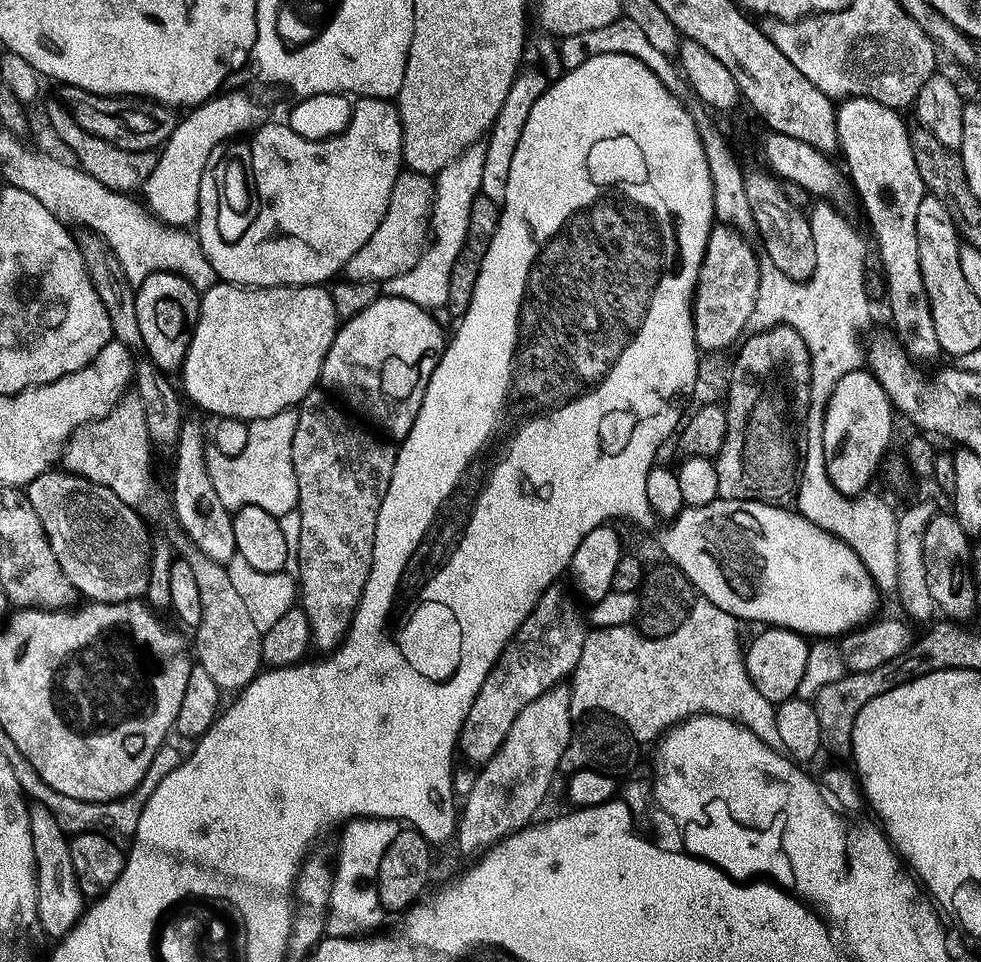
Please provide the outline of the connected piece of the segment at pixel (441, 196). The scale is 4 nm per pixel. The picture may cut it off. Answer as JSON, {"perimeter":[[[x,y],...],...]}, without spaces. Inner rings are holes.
{"perimeter":[[[477,142],[464,149],[462,154],[458,154],[458,158],[442,166],[440,172],[435,173],[430,243],[418,258],[414,270],[406,270],[406,274],[398,278],[383,281],[383,295],[406,298],[406,302],[414,302],[414,306],[422,306],[429,310],[443,309],[447,305],[448,295],[454,291],[452,271],[456,268],[456,259],[461,259],[470,230],[470,206],[474,198],[481,195],[484,163],[486,163],[486,143]]]}

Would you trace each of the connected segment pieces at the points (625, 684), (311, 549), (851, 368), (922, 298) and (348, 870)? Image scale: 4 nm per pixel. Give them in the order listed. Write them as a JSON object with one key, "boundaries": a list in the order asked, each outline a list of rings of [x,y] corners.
{"boundaries":[[[[697,598],[692,603],[686,622],[682,622],[674,634],[663,636],[660,640],[644,636],[627,624],[592,628],[585,635],[582,658],[578,658],[578,666],[570,677],[570,714],[580,718],[583,712],[609,712],[614,719],[624,723],[621,725],[631,732],[637,742],[659,741],[669,728],[690,716],[724,716],[727,720],[735,720],[743,728],[749,728],[759,740],[766,742],[766,746],[779,749],[776,705],[754,690],[754,682],[750,682],[746,674],[742,644],[739,644],[739,627],[741,625],[735,616],[726,614],[726,610],[718,610],[714,602]]],[[[320,386],[311,388],[300,399],[298,427],[294,430],[292,447],[294,474],[298,478],[296,506],[298,517],[300,516],[300,533],[296,540],[294,536],[294,568],[296,564],[300,571],[298,604],[310,622],[312,644],[320,647],[324,654],[331,653],[344,643],[358,602],[362,598],[362,590],[370,578],[378,510],[382,510],[382,498],[386,498],[386,490],[390,490],[390,478],[394,474],[396,461],[396,448],[391,443],[385,442],[367,427],[359,428],[355,419],[347,420],[328,399],[329,393]]],[[[826,210],[828,212],[811,213],[812,237],[814,238],[814,254],[816,261],[812,267],[812,274],[806,280],[791,280],[786,274],[782,274],[782,270],[778,270],[778,266],[774,266],[774,262],[767,258],[761,259],[760,263],[760,281],[758,282],[758,294],[754,302],[754,310],[750,314],[747,327],[752,332],[764,332],[768,328],[793,328],[802,338],[802,342],[806,344],[806,350],[810,356],[809,366],[811,368],[811,380],[808,386],[808,413],[806,414],[806,422],[804,426],[815,426],[819,432],[824,430],[824,411],[828,408],[828,400],[834,394],[834,386],[838,382],[838,378],[846,378],[846,374],[857,371],[865,363],[866,354],[862,349],[862,340],[860,344],[860,331],[868,324],[868,292],[864,289],[864,240],[847,224],[848,220],[835,210]]],[[[854,96],[845,99],[836,109],[836,137],[842,152],[844,148],[844,160],[848,163],[848,166],[846,165],[847,175],[851,179],[852,185],[855,188],[855,194],[858,197],[862,208],[864,204],[864,212],[868,215],[868,224],[872,227],[873,234],[876,235],[876,248],[880,251],[880,264],[884,267],[884,280],[888,283],[888,308],[892,311],[891,331],[894,333],[896,339],[900,341],[900,345],[908,351],[909,357],[911,357],[913,361],[924,362],[920,360],[928,360],[932,355],[937,355],[940,347],[938,338],[934,334],[934,320],[930,314],[928,295],[926,294],[926,288],[922,282],[920,263],[918,262],[918,206],[922,203],[922,198],[926,195],[926,189],[924,186],[924,179],[920,176],[920,167],[914,162],[914,150],[912,149],[912,137],[910,135],[909,127],[904,126],[904,120],[900,116],[903,115],[901,115],[897,109],[886,106],[882,102],[872,100],[868,96]]],[[[353,818],[343,825],[344,837],[340,840],[340,857],[334,860],[331,873],[332,890],[328,895],[328,918],[326,932],[328,936],[346,936],[349,938],[368,934],[386,919],[383,905],[380,903],[380,891],[377,888],[379,863],[382,854],[402,827],[401,821],[377,818]]]]}

